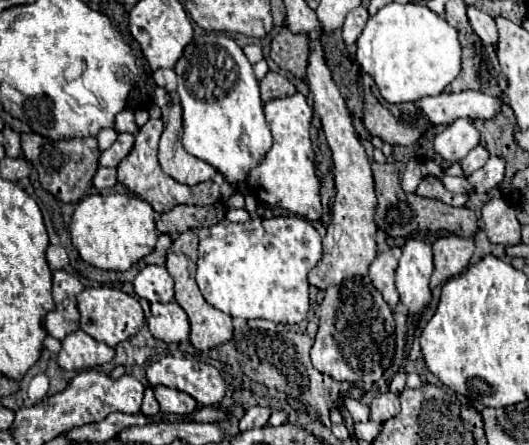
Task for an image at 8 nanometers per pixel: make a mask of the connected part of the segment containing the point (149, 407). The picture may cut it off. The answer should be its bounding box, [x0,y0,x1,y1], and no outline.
[141,387,159,417]

